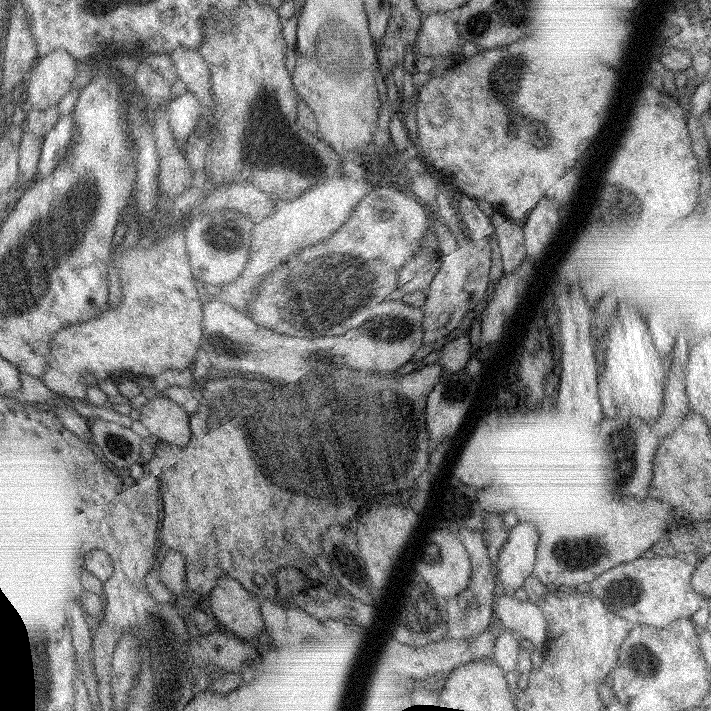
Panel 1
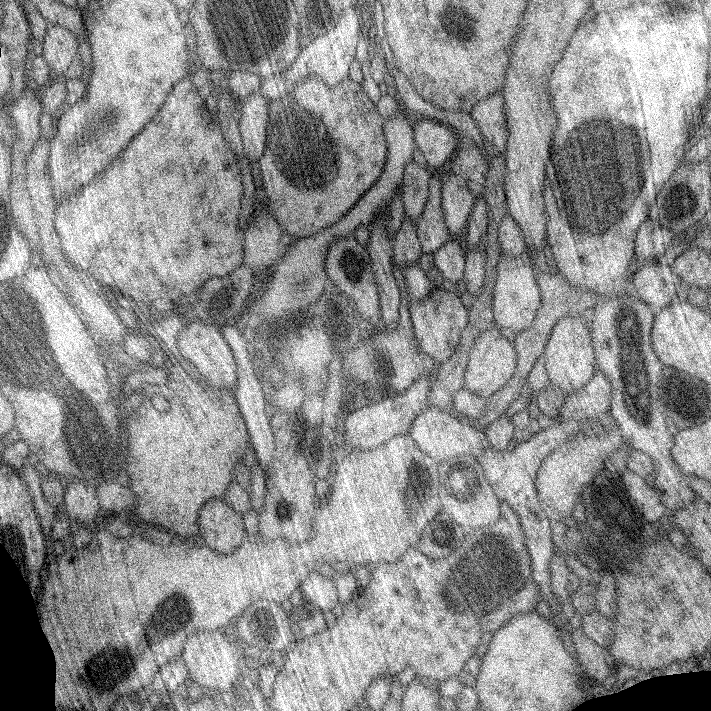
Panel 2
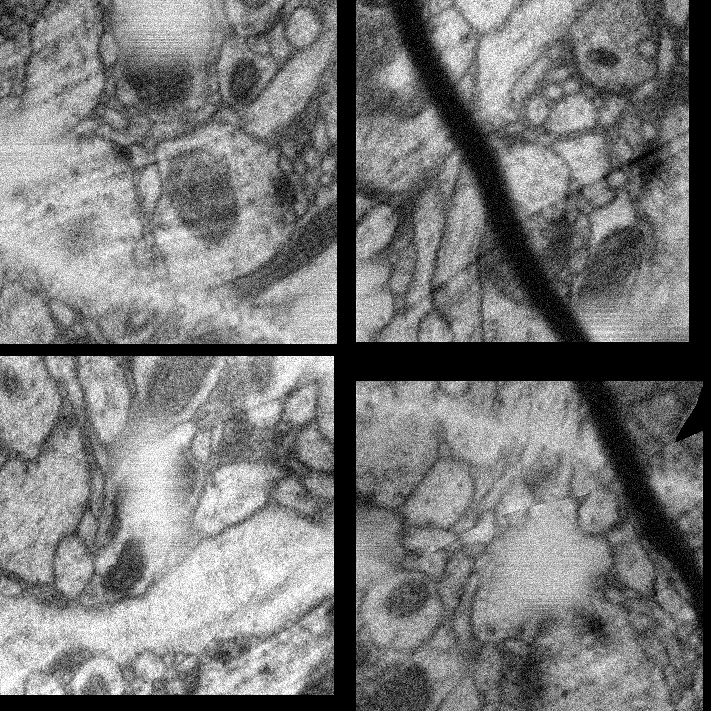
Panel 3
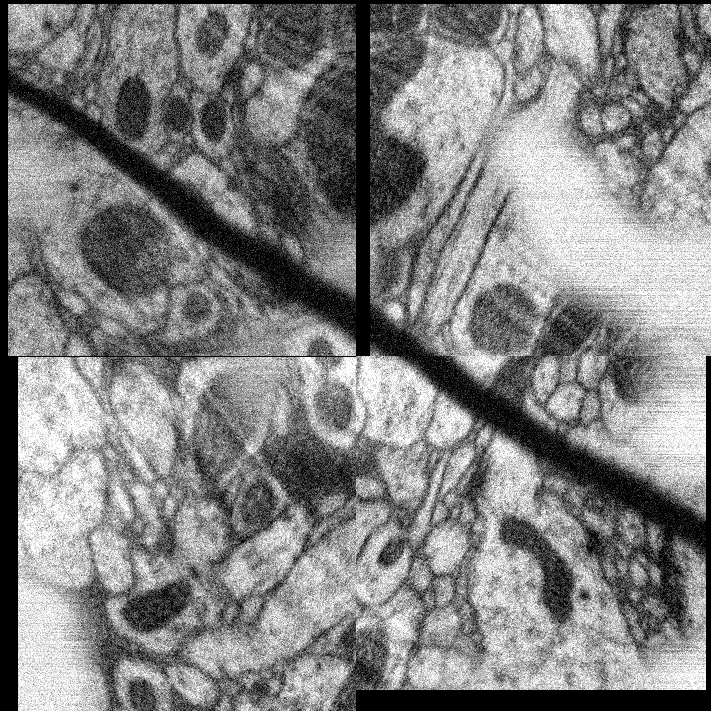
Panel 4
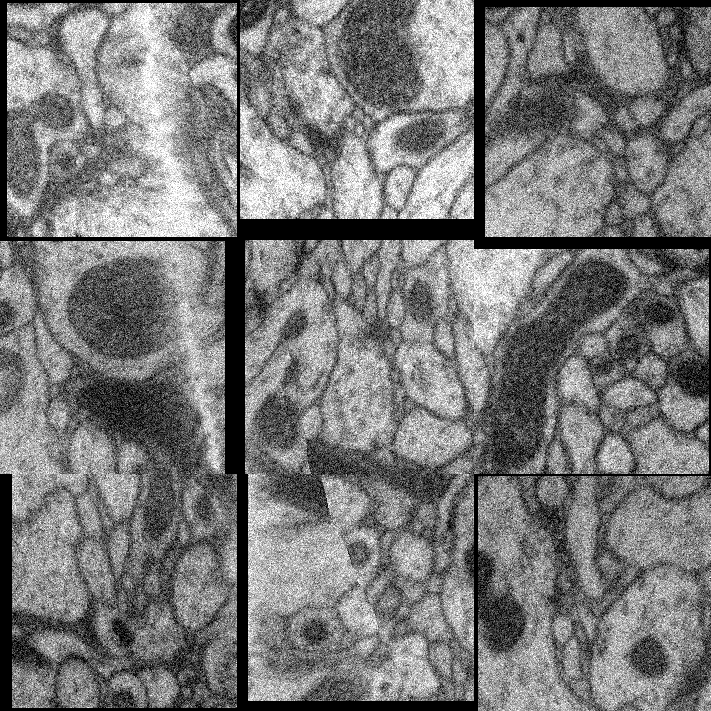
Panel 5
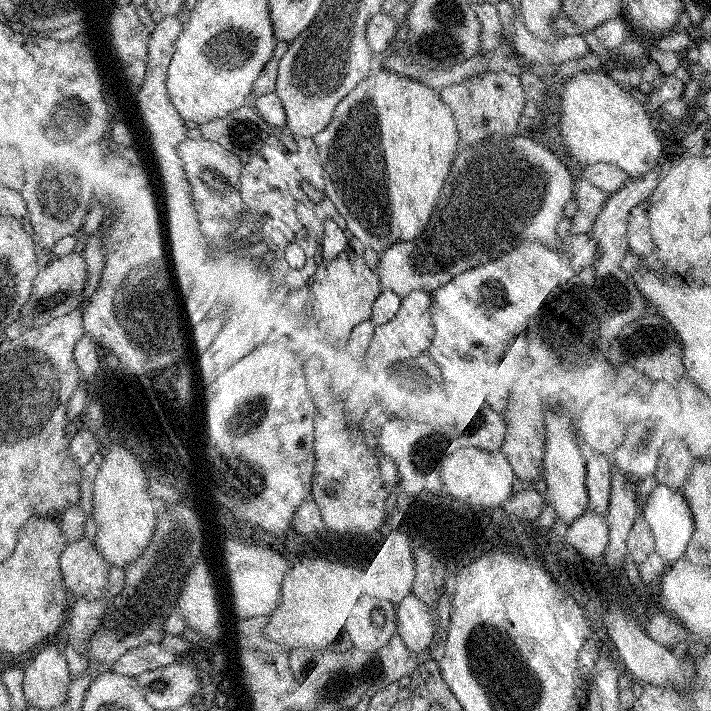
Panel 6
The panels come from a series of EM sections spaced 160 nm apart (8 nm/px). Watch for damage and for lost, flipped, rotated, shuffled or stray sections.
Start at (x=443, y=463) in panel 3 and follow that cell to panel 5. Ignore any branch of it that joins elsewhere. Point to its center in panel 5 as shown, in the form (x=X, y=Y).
(x=425, y=439)

